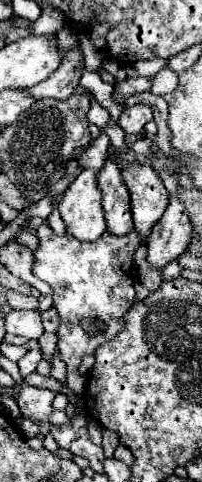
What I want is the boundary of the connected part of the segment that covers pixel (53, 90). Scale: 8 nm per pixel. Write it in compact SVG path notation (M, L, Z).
M80 48L70 50L62 62L60 68L42 84L36 84L32 88L26 88L28 96L32 96L36 102L54 98L54 100L66 100L72 96L74 86L80 82L80 70L76 68L82 62L82 52Z

